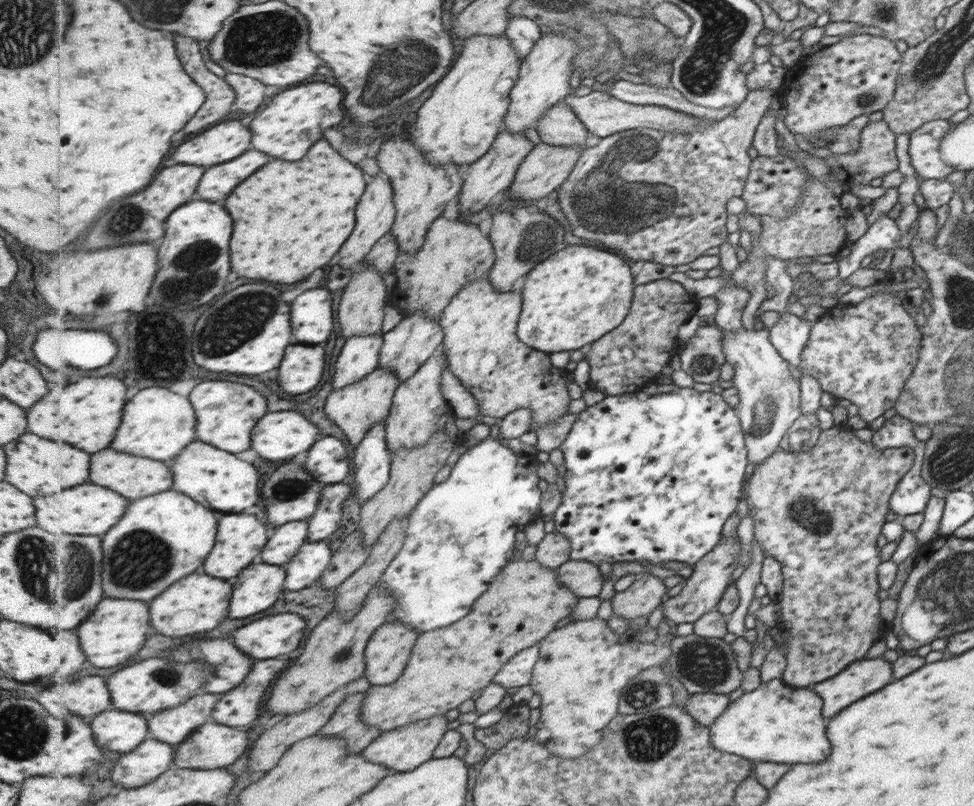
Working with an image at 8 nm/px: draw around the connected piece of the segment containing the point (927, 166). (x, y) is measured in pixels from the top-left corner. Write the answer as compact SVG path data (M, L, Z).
M948 119L922 124L908 138L908 156L914 172L923 179L945 179L952 172L941 160L938 148L941 137L950 129Z

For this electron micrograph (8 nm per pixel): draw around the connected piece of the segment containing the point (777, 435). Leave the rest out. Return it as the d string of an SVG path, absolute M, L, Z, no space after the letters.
M741 327L737 331L727 331L722 342L722 351L727 356L727 363L733 366L733 377L730 379L733 387L737 389L738 403L735 405L739 418L742 421L742 429L746 433L747 460L749 464L760 464L771 457L779 444L783 442L784 434L789 430L793 421L799 416L799 386L793 382L787 364L781 360L775 348L769 343L768 330L759 329L747 331Z

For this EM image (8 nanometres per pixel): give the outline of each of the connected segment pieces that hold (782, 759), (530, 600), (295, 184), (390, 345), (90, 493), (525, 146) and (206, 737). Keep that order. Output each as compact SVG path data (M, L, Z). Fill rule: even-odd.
M774 678L769 682L761 683L757 689L754 689L751 692L743 691L742 696L739 696L734 702L729 702L729 704L727 704L725 711L719 715L719 719L717 719L715 724L713 724L713 727L710 728L712 732L712 741L717 750L725 750L727 754L733 754L734 756L745 758L747 761L752 760L759 763L776 764L797 764L797 762L801 762L801 764L817 764L817 762L823 762L823 760L829 756L829 750L831 750L831 744L829 744L829 740L825 738L825 724L827 724L827 720L821 718L821 707L821 698L819 698L817 694L814 694L810 687L806 689L787 687L787 684L783 683L781 678Z
M518 556L490 582L487 592L478 598L467 618L462 618L447 628L419 635L415 652L412 653L409 666L406 666L402 677L388 686L373 685L366 692L361 720L385 732L441 716L449 710L459 708L477 692L490 686L515 655L539 644L545 636L549 637L563 618L572 616L579 601L580 596L560 581L558 569L543 566L536 558L529 561Z
M327 140L317 142L315 150L299 162L275 160L259 174L253 174L227 198L227 210L235 214L235 238L231 248L231 266L243 278L295 284L311 272L327 266L355 230L355 208L367 188L365 172L343 158Z
M415 311L405 316L396 327L384 334L384 345L379 355L380 366L393 369L398 374L400 382L411 378L423 363L430 361L446 342L446 332L439 318L430 319L423 311Z
M91 482L67 490L67 494L57 492L51 496L33 498L33 502L35 502L33 504L35 520L41 530L51 534L83 534L83 536L107 534L111 526L115 526L121 520L121 516L127 512L129 506L129 500L125 496L101 486L93 486Z
M504 127L496 138L494 145L488 150L488 153L476 163L470 165L459 196L459 210L473 214L493 204L495 196L499 192L503 192L505 188L511 188L512 184L514 184L522 162L530 156L530 152L534 147L531 140L523 133L514 133Z
M205 724L179 746L179 762L217 762L217 769L237 762L249 750L249 734L239 728Z

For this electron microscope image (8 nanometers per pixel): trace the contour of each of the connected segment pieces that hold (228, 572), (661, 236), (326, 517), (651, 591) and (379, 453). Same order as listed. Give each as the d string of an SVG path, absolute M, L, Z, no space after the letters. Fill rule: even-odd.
M229 514L219 522L219 546L215 546L215 554L207 560L207 574L215 578L235 578L239 576L253 560L263 552L265 544L269 540L267 526L253 514Z
M755 89L746 94L739 106L725 118L713 124L698 126L693 132L659 132L659 130L633 128L600 138L597 145L587 147L559 191L559 204L570 222L574 236L599 242L607 250L619 250L634 261L653 261L669 266L695 262L709 248L719 248L726 241L725 204L729 198L740 196L745 188L749 168L747 148L757 122L769 104L769 89Z
M334 484L323 487L323 502L320 501L317 512L309 518L310 534L309 542L327 541L339 530L339 524L343 520L343 504L351 496L351 488L347 484Z
M651 573L640 574L630 587L611 598L613 614L629 621L640 616L649 619L650 614L663 604L663 596L667 595L663 579Z
M375 423L374 427L366 434L366 437L353 448L355 453L355 494L360 504L374 497L390 481L392 471L393 454L386 441L386 423Z

